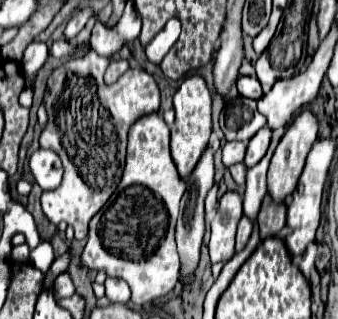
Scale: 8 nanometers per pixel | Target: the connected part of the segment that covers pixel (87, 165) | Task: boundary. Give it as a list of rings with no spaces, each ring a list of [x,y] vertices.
[[[89,51],[83,59],[71,59],[57,67],[45,93],[49,121],[39,137],[39,145],[55,151],[63,161],[63,181],[55,191],[43,191],[41,207],[45,217],[59,225],[65,221],[75,229],[75,239],[87,237],[91,217],[109,201],[121,181],[129,127],[143,115],[159,109],[159,87],[145,69],[127,71],[117,83],[105,85],[103,73],[109,61]]]

